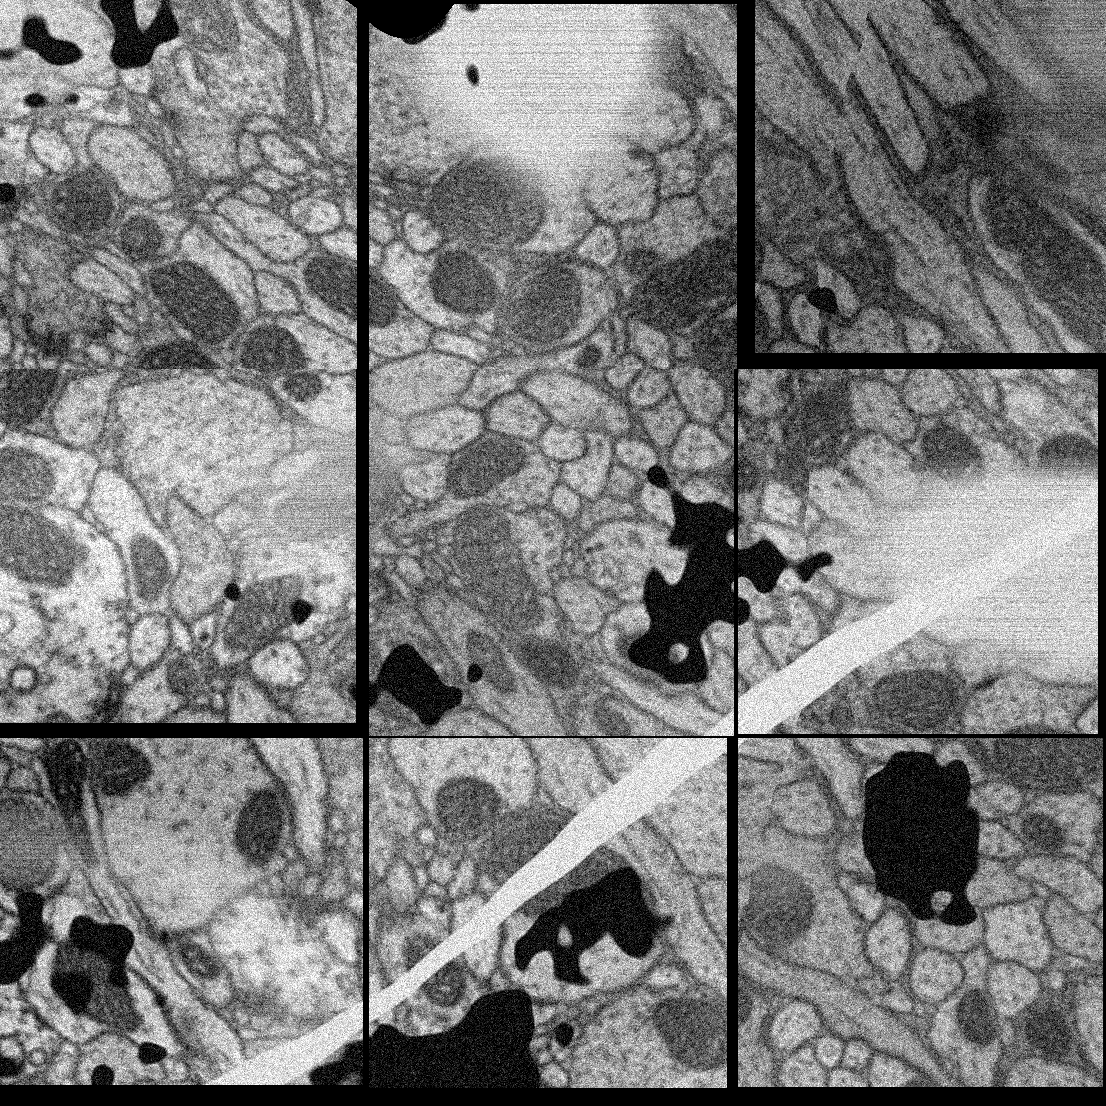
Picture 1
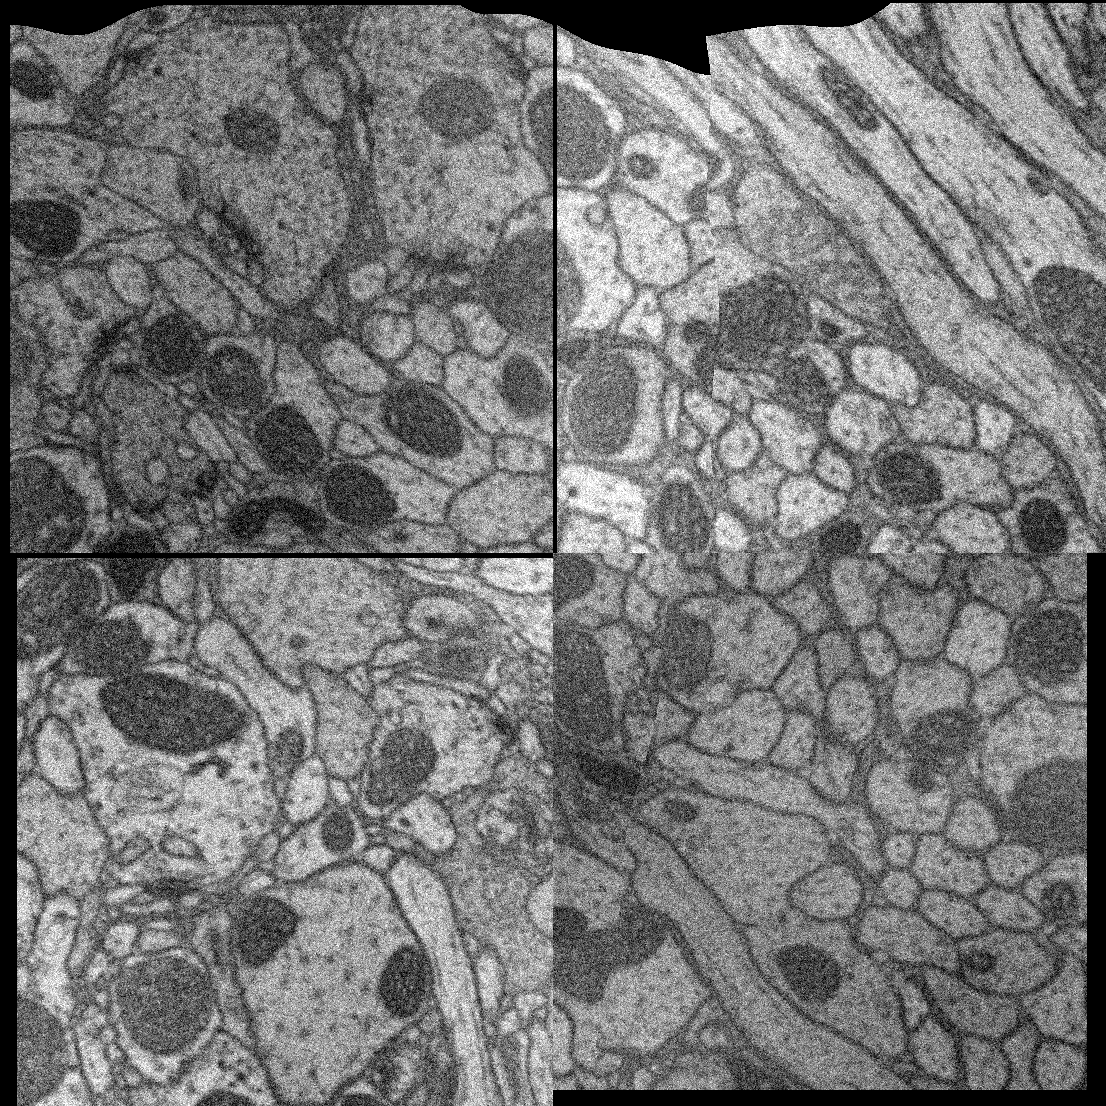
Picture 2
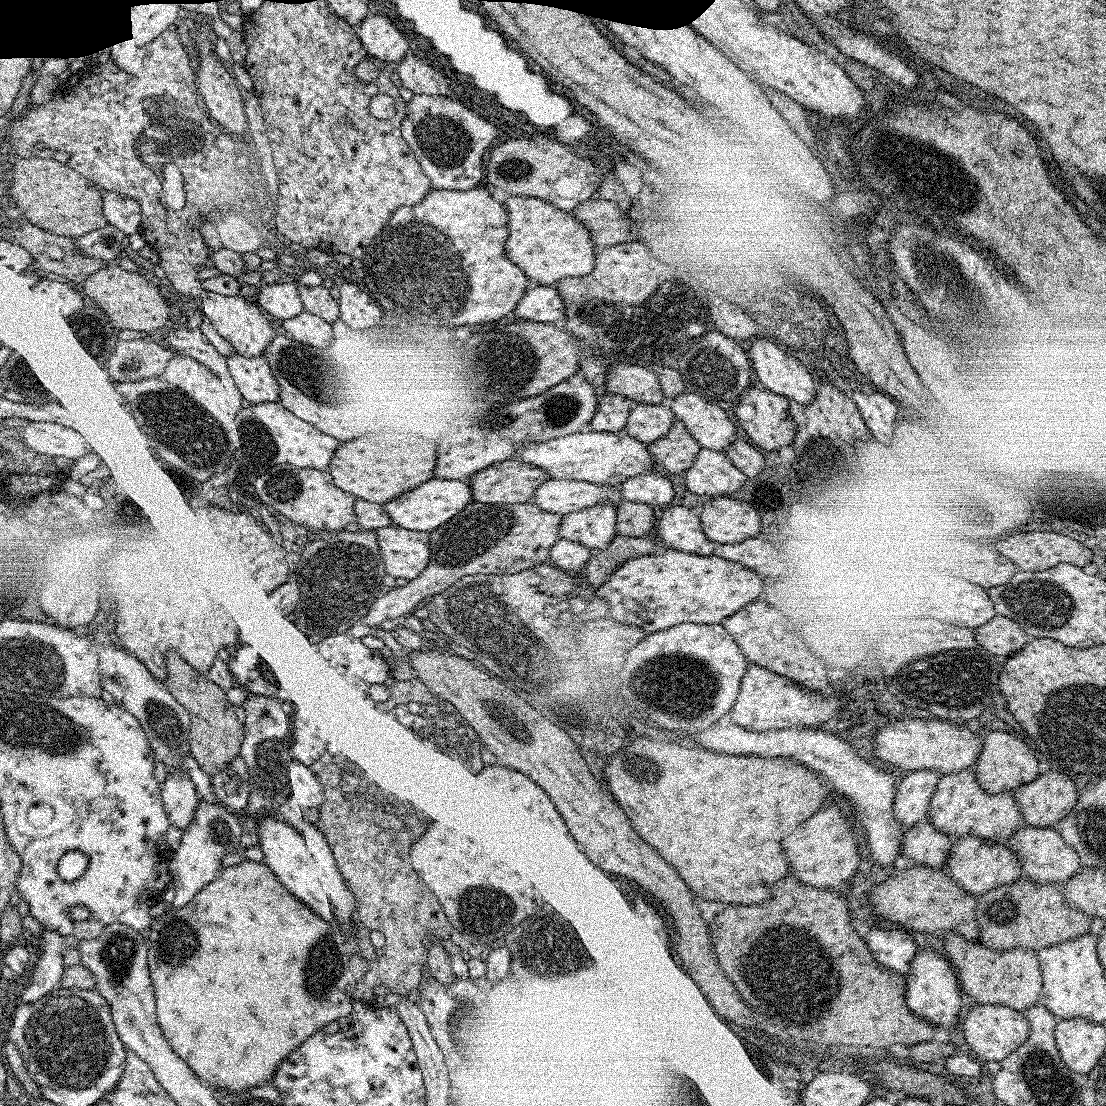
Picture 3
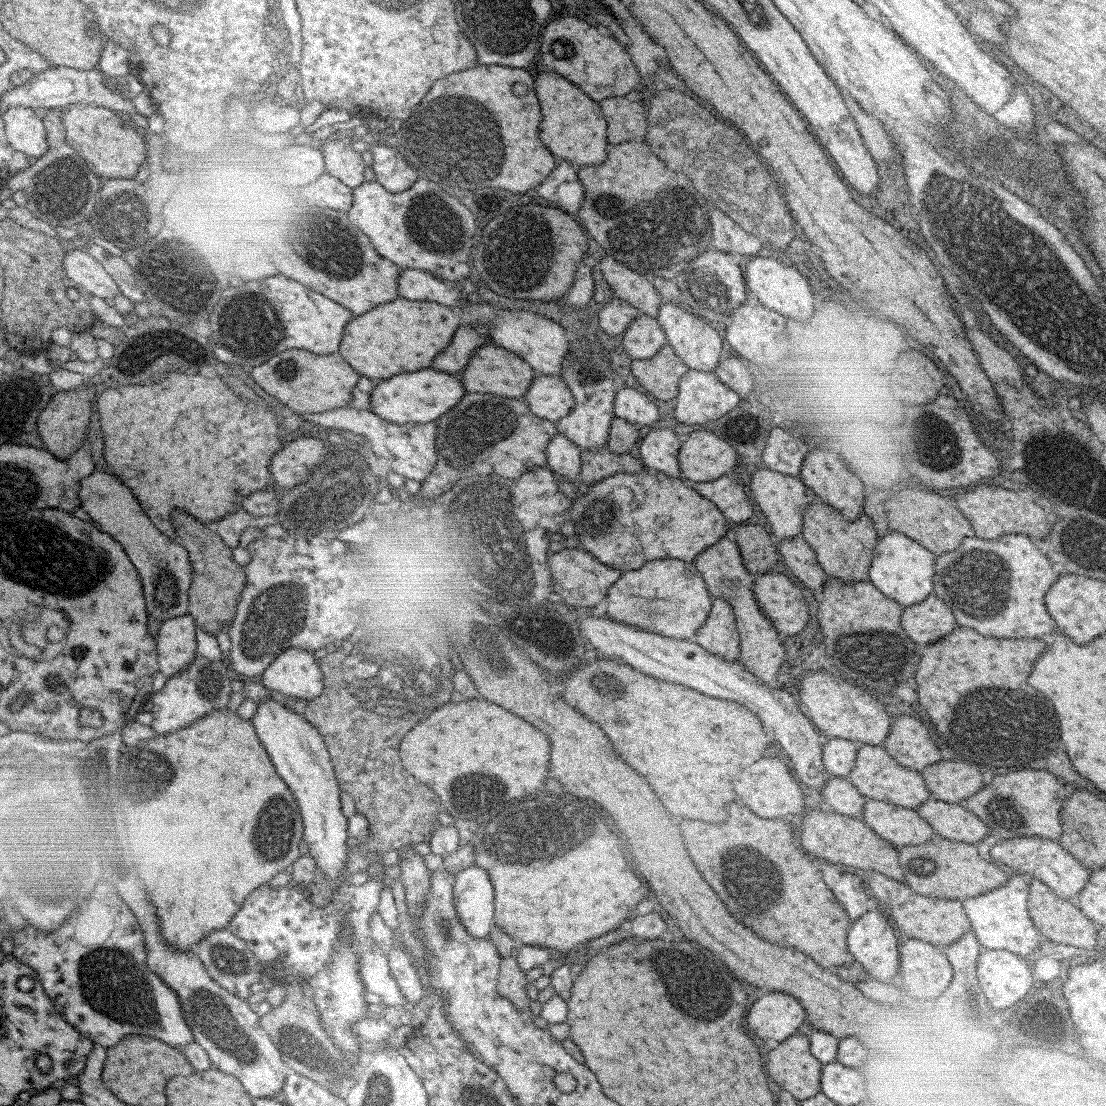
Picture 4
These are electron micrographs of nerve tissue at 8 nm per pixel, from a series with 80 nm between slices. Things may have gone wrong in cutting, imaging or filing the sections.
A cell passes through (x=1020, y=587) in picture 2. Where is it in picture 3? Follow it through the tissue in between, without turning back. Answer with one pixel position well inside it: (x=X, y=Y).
(x=981, y=566)

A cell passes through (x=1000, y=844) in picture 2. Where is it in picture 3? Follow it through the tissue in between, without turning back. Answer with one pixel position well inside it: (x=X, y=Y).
(x=1048, y=801)

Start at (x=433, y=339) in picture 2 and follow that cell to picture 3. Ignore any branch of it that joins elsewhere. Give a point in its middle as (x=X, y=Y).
(x=319, y=300)

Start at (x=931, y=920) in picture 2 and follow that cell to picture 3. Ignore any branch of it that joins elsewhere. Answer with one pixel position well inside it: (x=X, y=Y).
(x=981, y=869)

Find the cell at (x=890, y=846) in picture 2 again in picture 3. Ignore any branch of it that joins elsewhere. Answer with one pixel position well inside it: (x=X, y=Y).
(x=915, y=790)

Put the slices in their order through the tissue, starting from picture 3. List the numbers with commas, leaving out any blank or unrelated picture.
3, 1, 4, 2

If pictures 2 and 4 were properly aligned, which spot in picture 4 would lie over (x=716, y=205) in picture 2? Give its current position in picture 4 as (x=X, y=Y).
(x=625, y=113)

